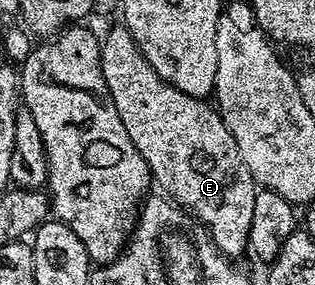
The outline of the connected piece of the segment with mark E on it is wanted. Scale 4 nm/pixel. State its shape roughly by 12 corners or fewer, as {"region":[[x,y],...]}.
{"region":[[103,33],[108,97],[155,187],[223,256],[258,185],[219,111]]}

